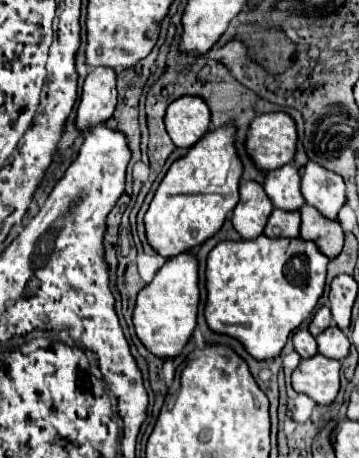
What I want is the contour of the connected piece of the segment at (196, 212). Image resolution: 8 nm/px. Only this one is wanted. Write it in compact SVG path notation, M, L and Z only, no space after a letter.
M231 125L207 133L199 143L189 149L185 157L177 159L163 177L149 205L149 211L145 213L147 243L163 259L193 251L195 247L211 239L223 227L227 215L239 203L237 189L243 165L235 153L233 135L235 127Z

